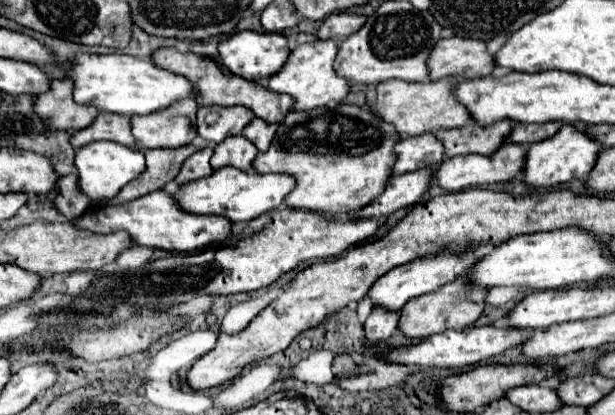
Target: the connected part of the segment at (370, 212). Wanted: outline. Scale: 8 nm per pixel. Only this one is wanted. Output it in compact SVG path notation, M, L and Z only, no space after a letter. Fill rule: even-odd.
M422 168L418 172L406 172L392 176L384 194L380 194L374 202L370 202L366 208L358 210L358 218L382 218L390 216L392 212L412 206L420 200L420 196L428 190L432 178L434 178L434 168Z

